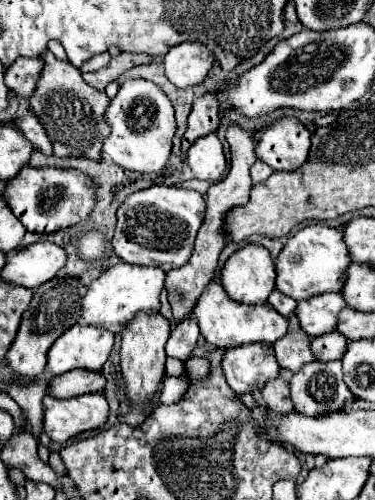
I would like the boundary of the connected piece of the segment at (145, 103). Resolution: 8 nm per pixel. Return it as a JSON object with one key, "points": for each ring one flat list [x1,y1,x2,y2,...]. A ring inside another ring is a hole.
{"points":[[127,79,119,93,111,99,105,119,111,127,111,135,103,141,103,157,111,163,117,163,119,167,125,167,129,171,137,173,157,173,167,165,167,159,171,155,171,139,175,135,175,109,169,101,169,97,151,81,147,79]]}

